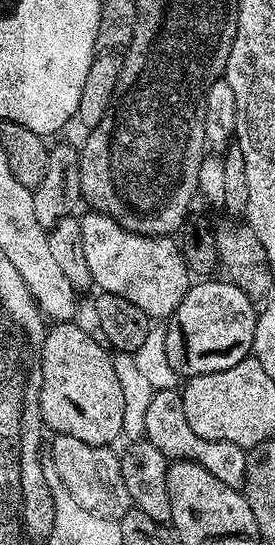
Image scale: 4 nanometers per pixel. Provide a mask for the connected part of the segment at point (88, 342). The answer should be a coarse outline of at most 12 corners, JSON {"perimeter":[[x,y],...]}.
{"perimeter":[[78,322],[43,336],[39,416],[106,447],[125,401],[108,348]]}

